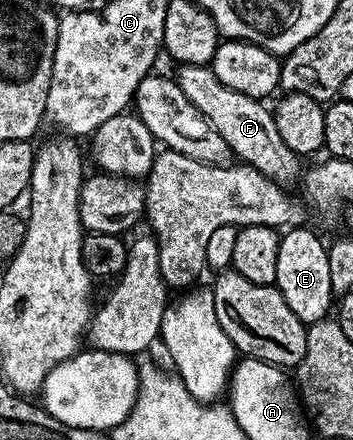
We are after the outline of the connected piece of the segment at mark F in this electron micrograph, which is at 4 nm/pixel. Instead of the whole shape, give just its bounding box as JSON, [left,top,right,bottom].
[176,63,304,185]

